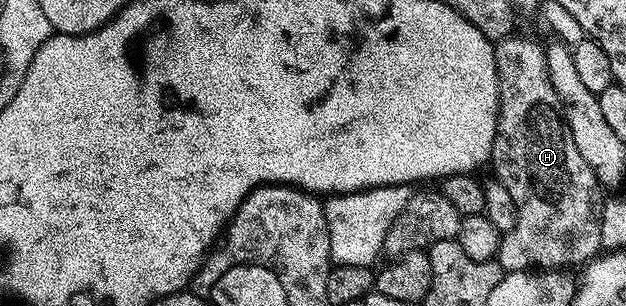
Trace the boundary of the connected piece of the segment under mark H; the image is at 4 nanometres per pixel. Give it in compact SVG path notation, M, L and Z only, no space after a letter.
M512 34L495 44L495 65L499 75L499 117L491 147L489 168L495 171L501 187L507 191L510 207L515 209L513 230L502 233L497 263L504 273L528 270L563 270L566 264L586 265L596 259L603 248L601 185L593 170L581 158L577 142L567 129L564 109L547 73L544 45L534 44L520 34Z

